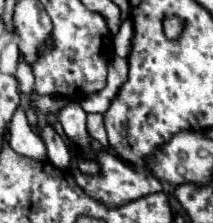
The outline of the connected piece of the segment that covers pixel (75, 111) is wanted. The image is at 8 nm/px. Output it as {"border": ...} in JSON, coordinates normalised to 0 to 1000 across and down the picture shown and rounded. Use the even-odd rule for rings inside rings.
{"border":[[[324,457],[315,475],[296,475],[277,502],[268,502],[268,529],[305,583],[305,601],[352,637],[371,646],[390,673],[418,673],[427,655],[427,619],[399,583],[399,529],[408,529],[408,502],[362,466],[362,457]]]}

